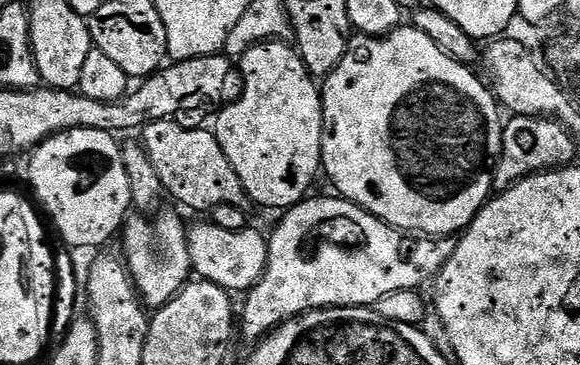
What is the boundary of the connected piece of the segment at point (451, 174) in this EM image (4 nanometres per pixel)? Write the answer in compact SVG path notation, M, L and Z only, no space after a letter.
M402 24L389 34L374 36L357 34L350 37L349 47L339 60L339 64L325 75L321 91L321 107L323 108L323 140L321 141L321 164L324 177L333 181L333 186L340 197L348 202L361 206L371 212L379 220L383 220L396 230L403 230L418 236L457 236L469 227L473 217L485 206L493 188L493 170L497 166L497 158L501 155L501 132L503 129L502 111L490 87L472 74L470 67L464 62L457 62L443 48L438 48L428 36L423 36L412 24Z

